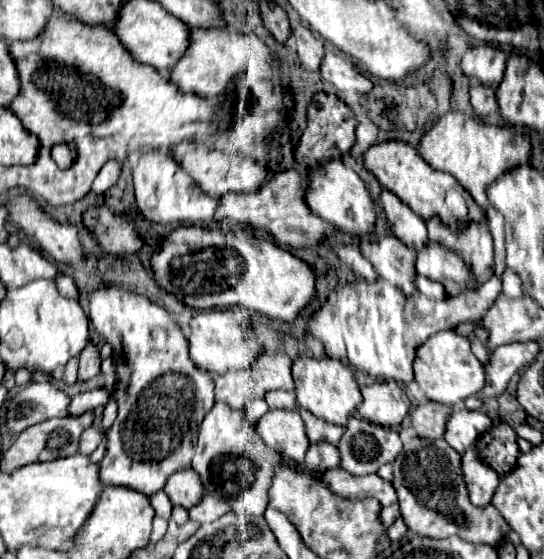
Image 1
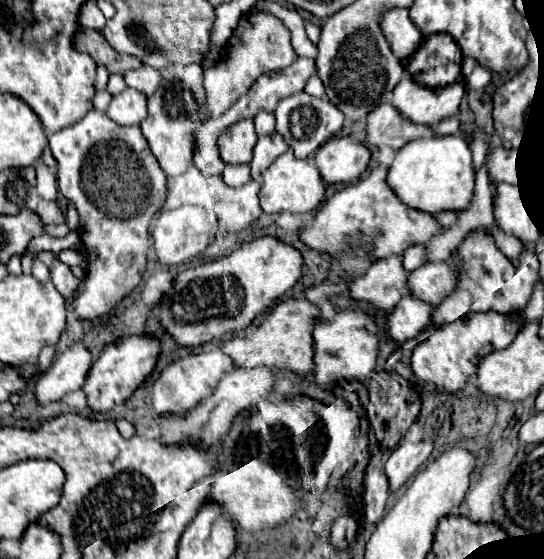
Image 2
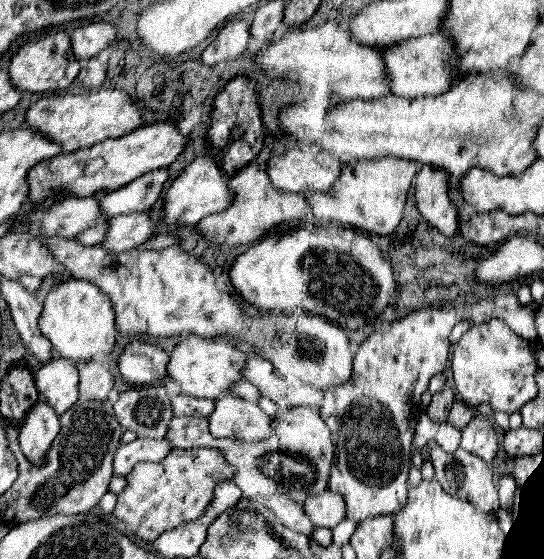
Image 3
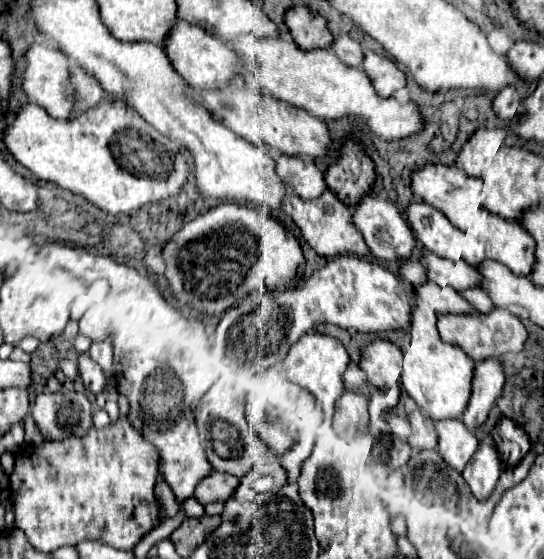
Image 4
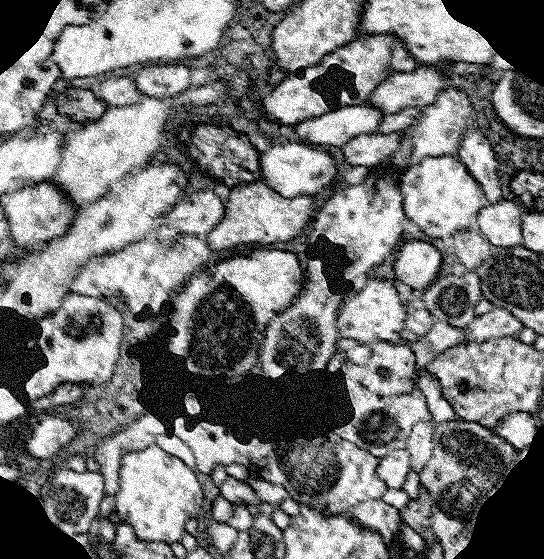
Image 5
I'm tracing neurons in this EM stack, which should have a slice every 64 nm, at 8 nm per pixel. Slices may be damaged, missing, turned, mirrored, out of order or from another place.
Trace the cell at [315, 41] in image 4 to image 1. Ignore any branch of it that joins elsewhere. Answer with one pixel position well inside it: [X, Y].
[277, 24]

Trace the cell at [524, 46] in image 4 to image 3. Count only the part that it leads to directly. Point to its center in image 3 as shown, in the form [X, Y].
[90, 41]

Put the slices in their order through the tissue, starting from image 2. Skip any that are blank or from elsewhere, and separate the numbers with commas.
2, 1, 3, 5, 4

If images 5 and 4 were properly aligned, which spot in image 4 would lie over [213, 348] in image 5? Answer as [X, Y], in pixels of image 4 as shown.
[206, 271]

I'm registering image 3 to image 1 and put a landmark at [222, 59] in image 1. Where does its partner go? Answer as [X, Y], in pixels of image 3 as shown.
[358, 63]

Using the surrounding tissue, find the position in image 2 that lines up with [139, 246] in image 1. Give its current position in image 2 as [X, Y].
[141, 352]

